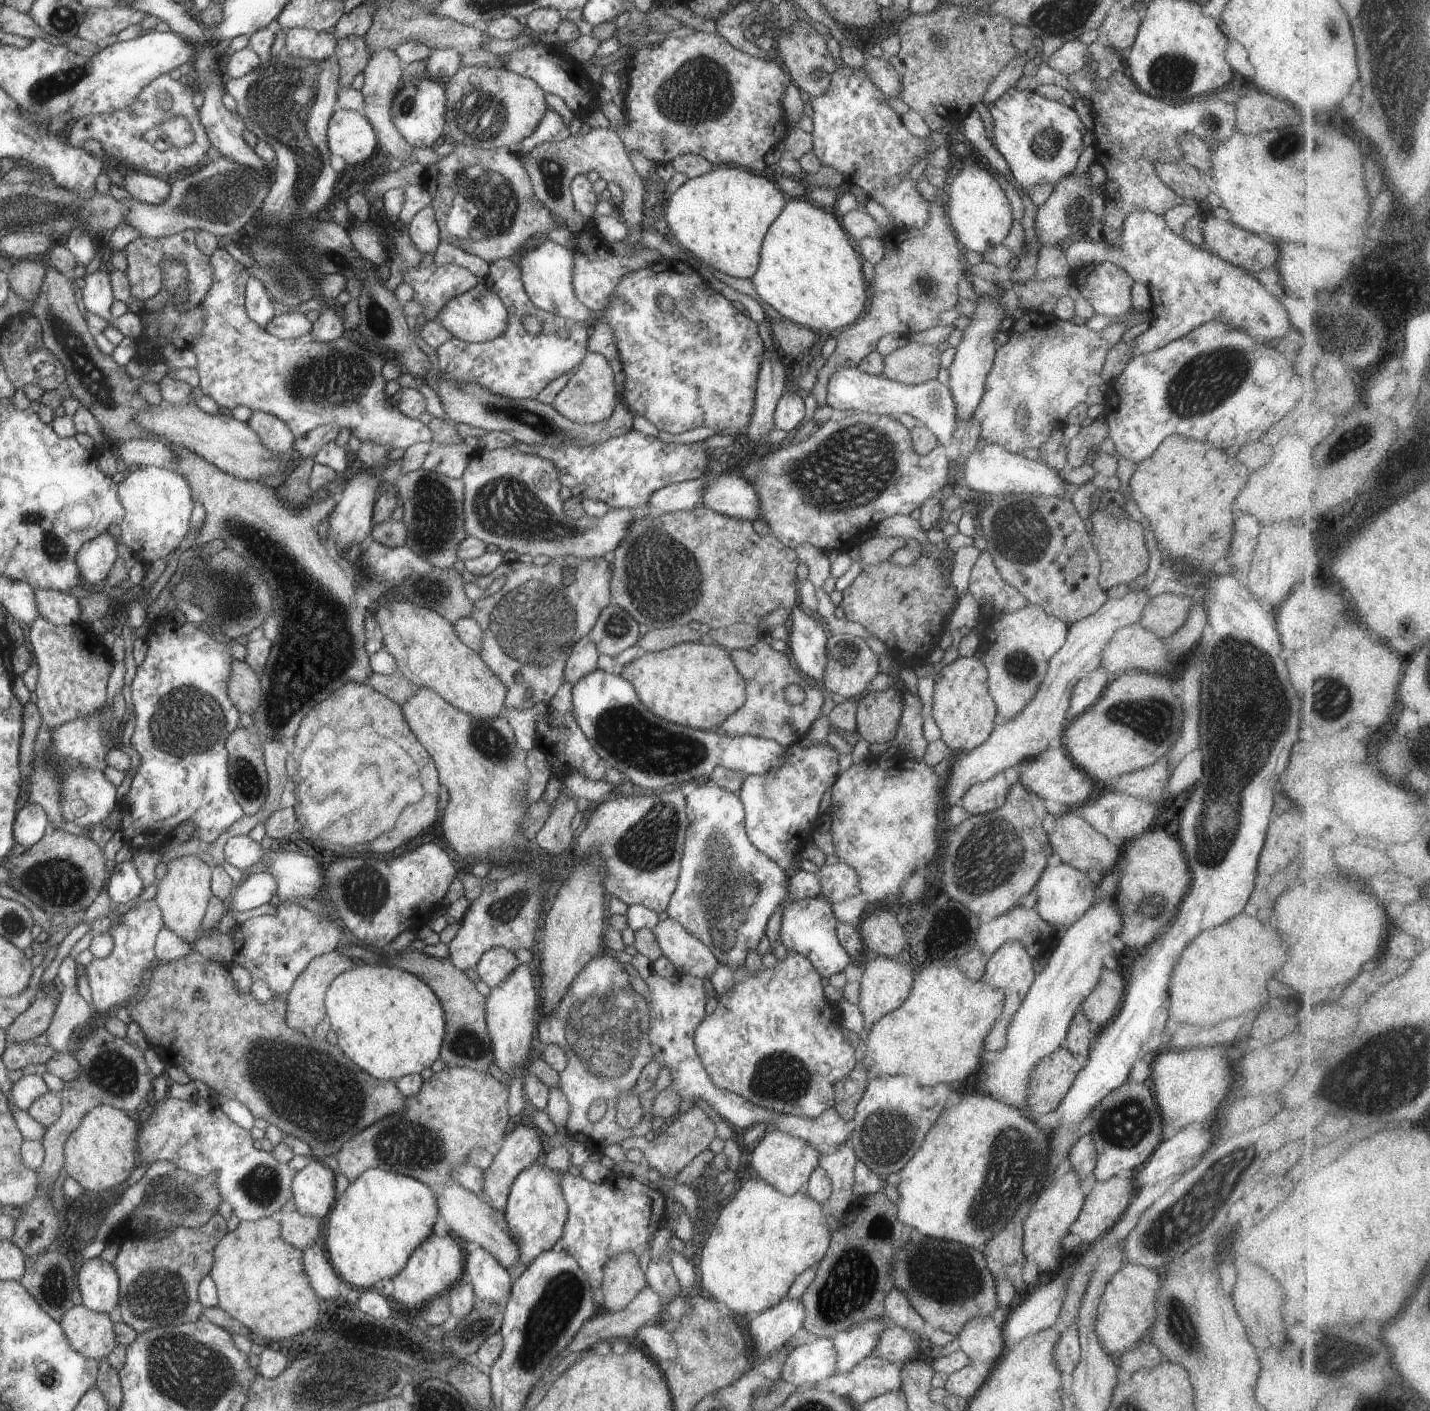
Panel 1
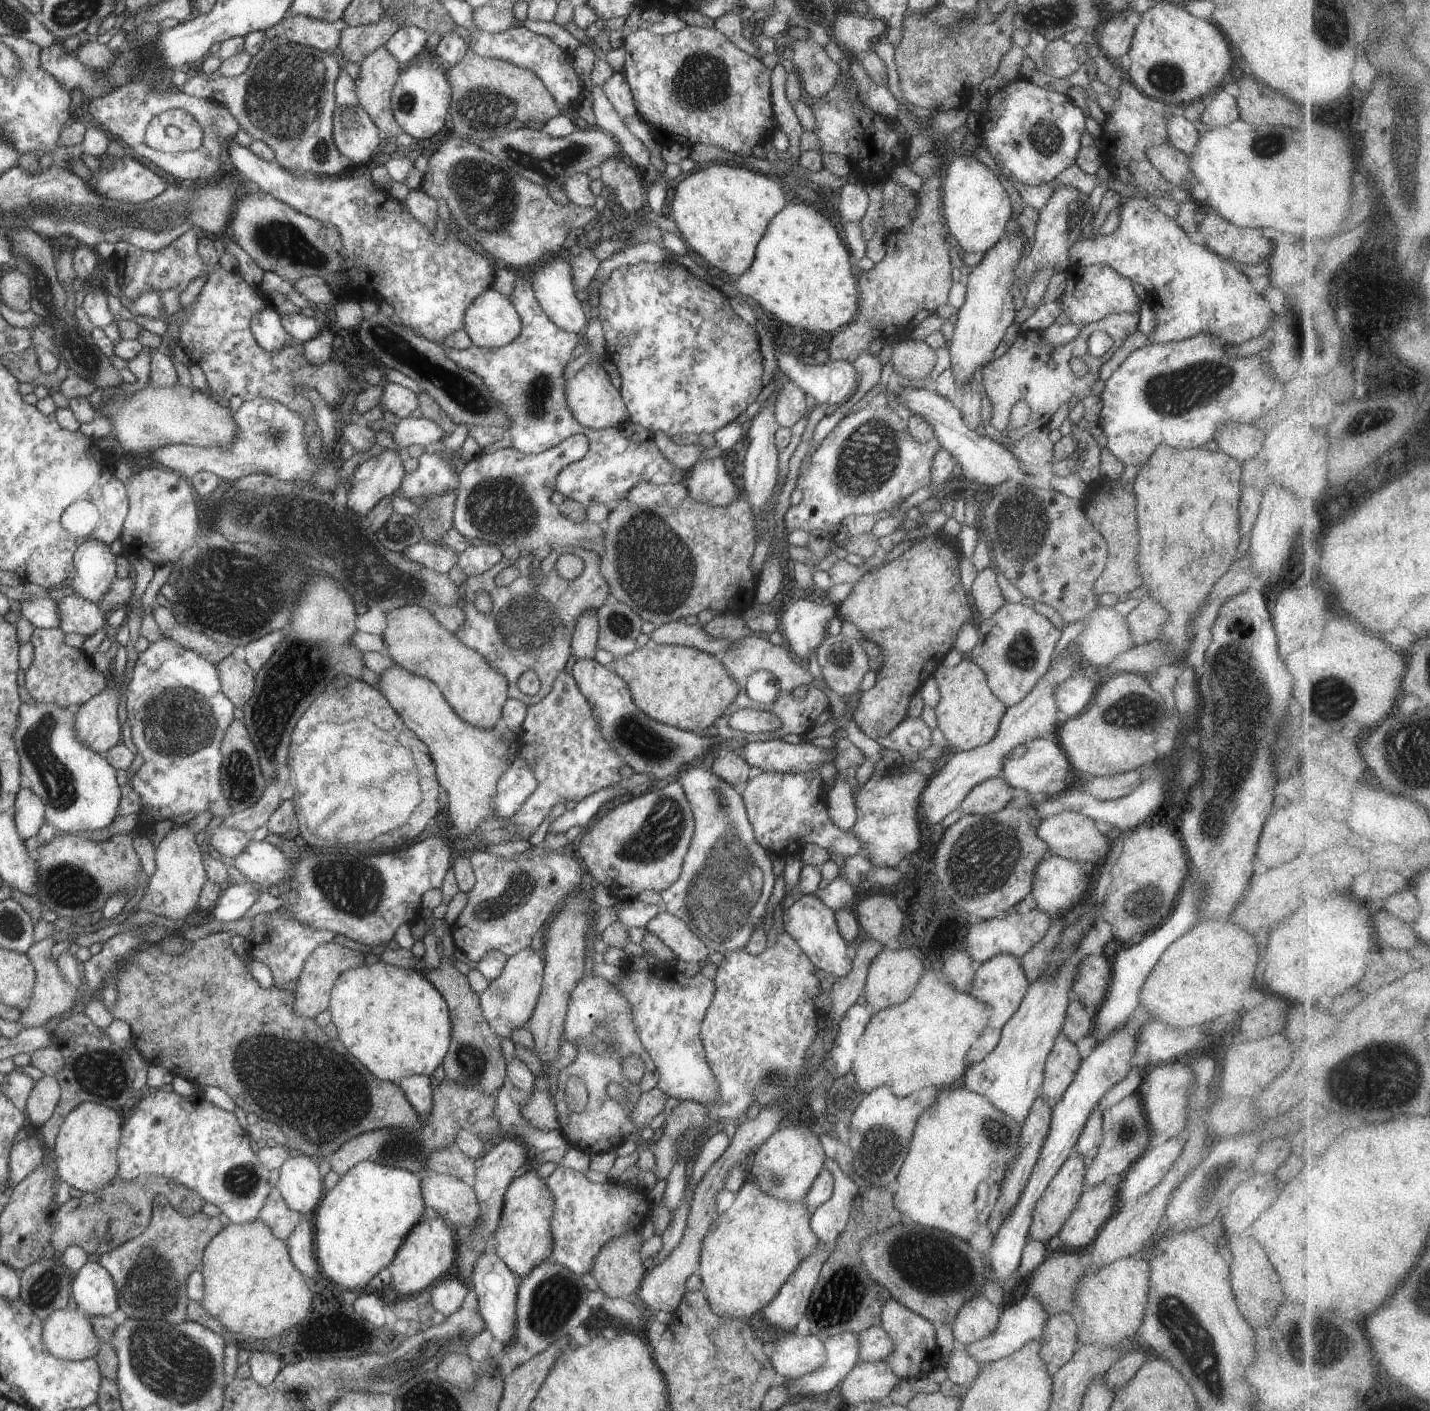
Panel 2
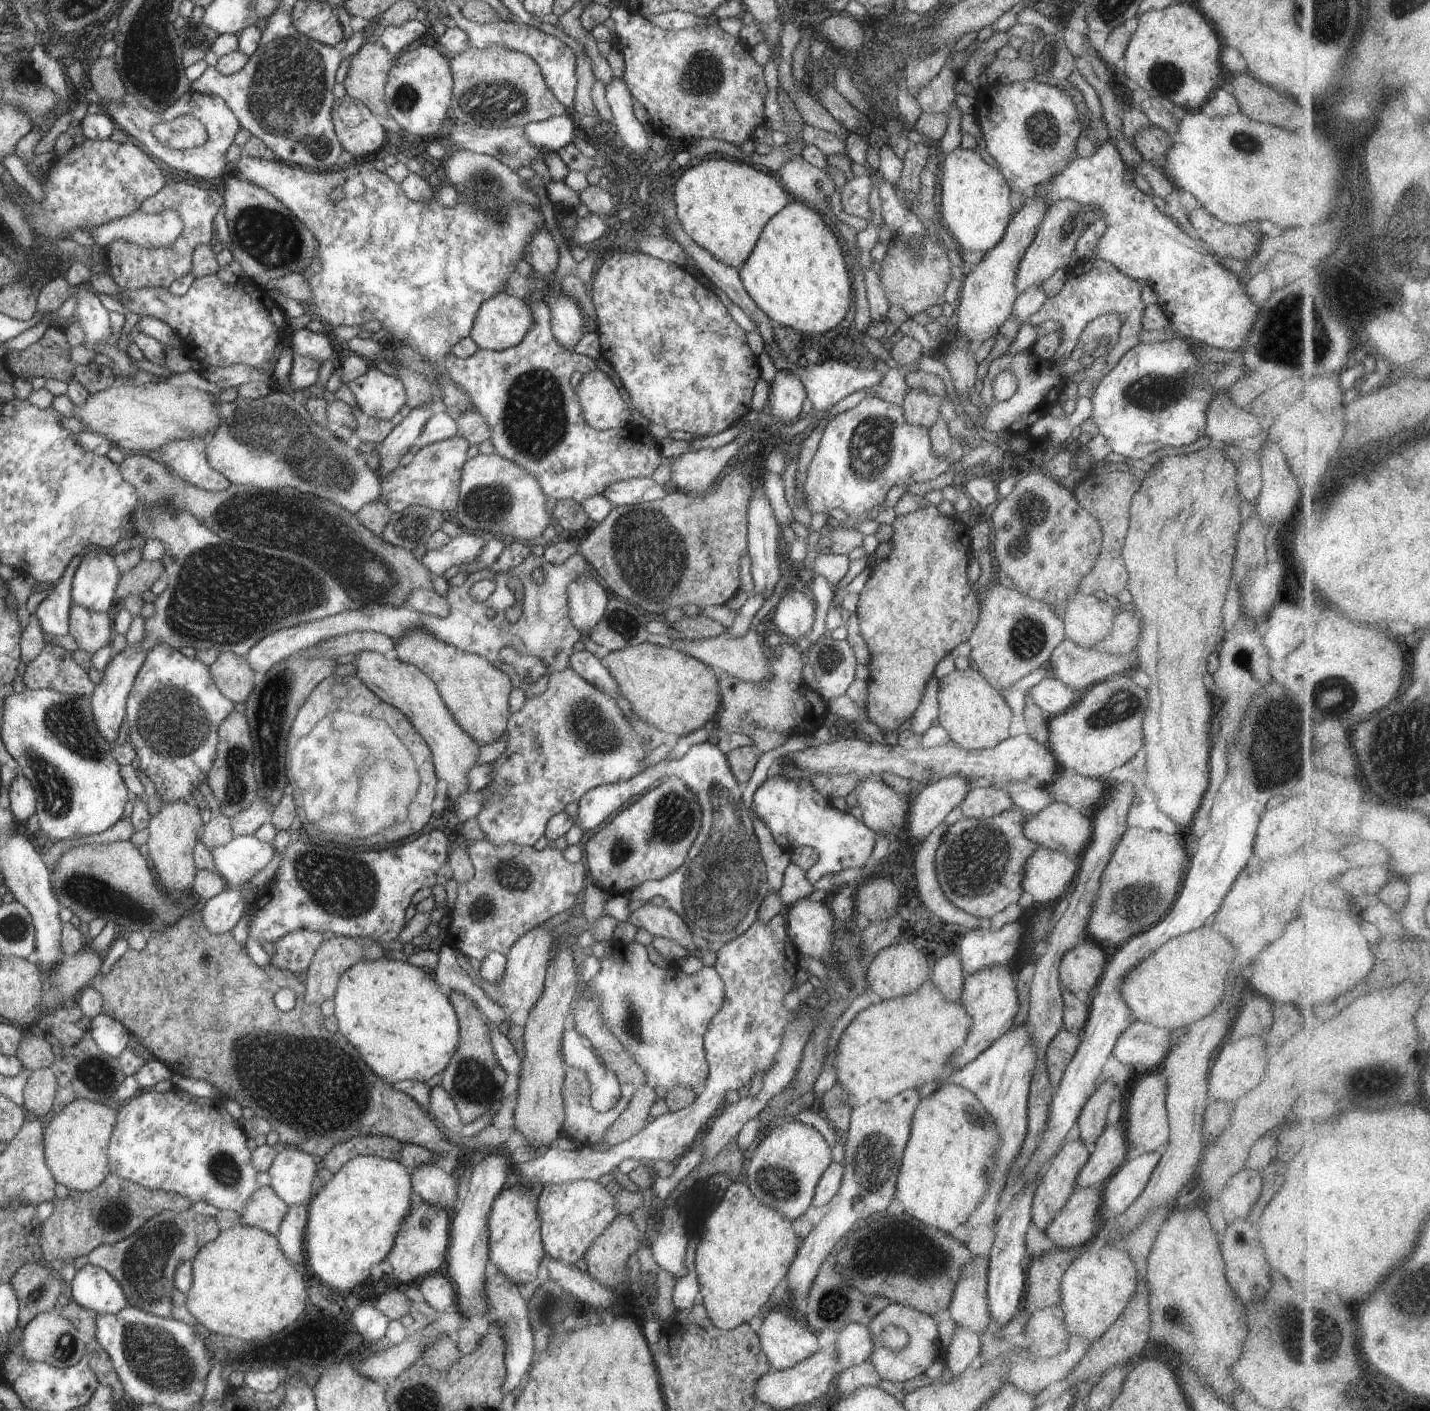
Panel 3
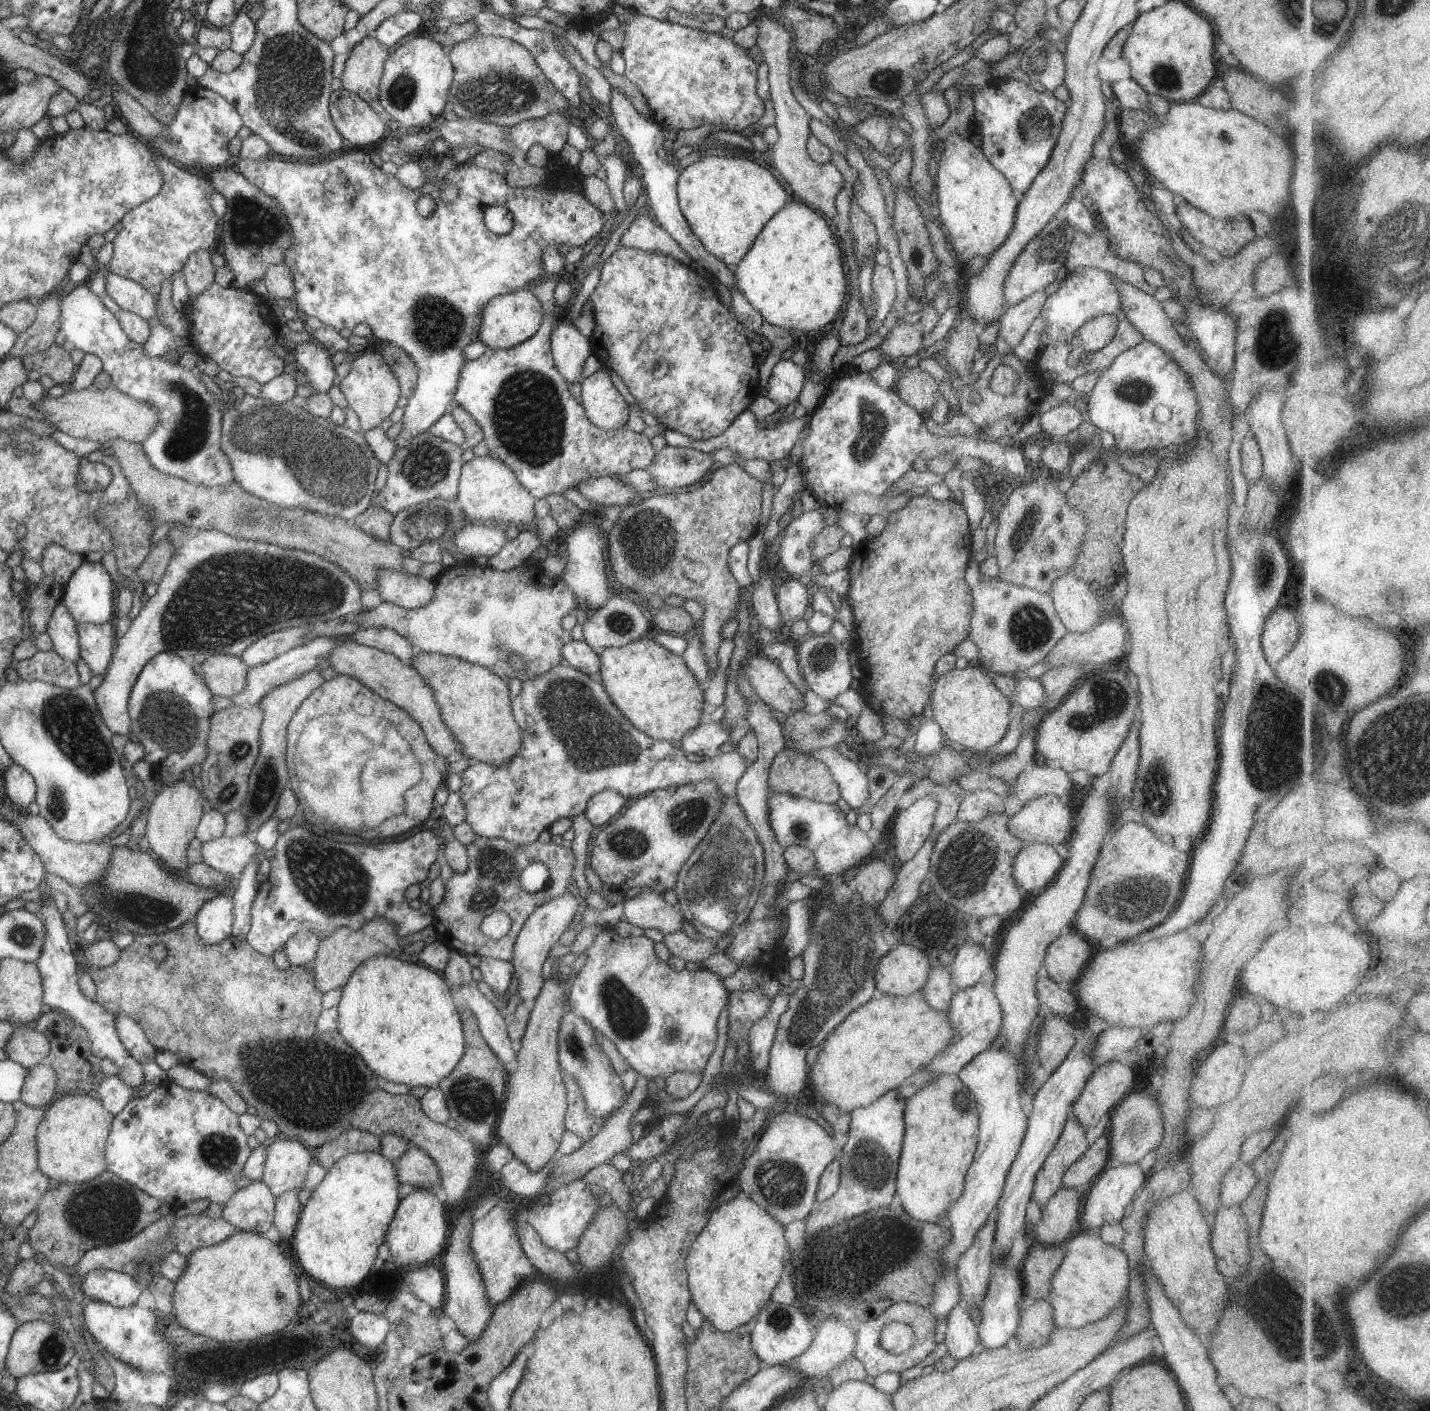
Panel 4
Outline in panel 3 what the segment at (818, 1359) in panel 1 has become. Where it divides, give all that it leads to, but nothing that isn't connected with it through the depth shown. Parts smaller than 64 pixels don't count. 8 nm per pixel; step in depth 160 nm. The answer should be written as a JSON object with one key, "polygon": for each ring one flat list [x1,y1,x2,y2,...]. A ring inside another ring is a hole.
{"polygon":[[783,1307,765,1314,758,1336,764,1354,777,1371,792,1368,812,1356,825,1341,822,1336,798,1324]]}

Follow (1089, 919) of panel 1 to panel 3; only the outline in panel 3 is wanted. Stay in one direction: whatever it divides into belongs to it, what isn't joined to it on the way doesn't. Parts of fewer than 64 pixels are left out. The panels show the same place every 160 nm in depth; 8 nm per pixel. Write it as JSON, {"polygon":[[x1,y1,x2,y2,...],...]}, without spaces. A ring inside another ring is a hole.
{"polygon":[[1025,1022,1024,1025,1011,1028,1004,1033,992,1043,992,1046,989,1046,976,1060,969,1062,964,1068,949,1069,945,1073,944,1082,960,1085,978,1097,982,1106,992,1115,1001,1140,999,1152,995,1155,995,1165,989,1171,988,1192,965,1222,968,1228,973,1229,980,1225,992,1227,996,1223,998,1217,996,1209,1007,1179,1007,1172,1020,1152,1027,1133,1027,1102,1038,1060,1031,1032]]}

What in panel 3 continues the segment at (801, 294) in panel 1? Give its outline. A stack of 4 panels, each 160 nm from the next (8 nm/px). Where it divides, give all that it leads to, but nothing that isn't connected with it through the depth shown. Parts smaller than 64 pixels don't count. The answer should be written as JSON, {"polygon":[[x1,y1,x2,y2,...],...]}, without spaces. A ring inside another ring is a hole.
{"polygon":[[800,200,788,203,766,223,754,250,739,270,746,292,772,323,790,326,801,334,824,334,836,328,855,302,853,278,844,262,846,249,835,229,830,229,825,221,818,210]]}

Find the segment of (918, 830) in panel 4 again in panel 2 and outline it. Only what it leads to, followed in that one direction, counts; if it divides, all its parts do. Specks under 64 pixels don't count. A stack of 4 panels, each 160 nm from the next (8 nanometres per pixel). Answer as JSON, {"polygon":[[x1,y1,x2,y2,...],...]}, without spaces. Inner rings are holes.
{"polygon":[[1077,639,1074,641,1074,652,1069,652,1068,647,1061,650,1052,659,1048,670,1040,677,1034,688,1018,704,1007,707,994,738,988,744,971,751,955,752,950,760,940,765,921,794,919,810,923,824,941,823,950,812,959,808,960,803,977,784,1001,776,1004,761,1013,748,1034,739,1047,738,1050,734,1055,735,1060,724,1056,719,1056,712,1059,710,1055,697,1056,687,1086,670,1084,658,1081,656,1081,646]]}

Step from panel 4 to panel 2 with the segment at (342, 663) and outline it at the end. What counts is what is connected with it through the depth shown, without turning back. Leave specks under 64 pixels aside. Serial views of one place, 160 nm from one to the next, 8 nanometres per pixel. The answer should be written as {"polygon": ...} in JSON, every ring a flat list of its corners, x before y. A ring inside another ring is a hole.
{"polygon":[[395,664,380,676,377,688,399,713,402,721,430,748,436,782,444,786,448,793,446,806,452,824,464,836,478,832,487,818,498,817,493,805,497,782,511,765,508,756,511,742,504,738,503,728,472,726,457,714,435,682,412,674,401,666]]}

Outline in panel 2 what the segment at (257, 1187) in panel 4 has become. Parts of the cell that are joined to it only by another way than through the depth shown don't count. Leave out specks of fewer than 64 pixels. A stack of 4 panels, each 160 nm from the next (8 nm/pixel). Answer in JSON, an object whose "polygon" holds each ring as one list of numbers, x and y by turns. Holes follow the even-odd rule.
{"polygon":[[275,1187,269,1195,268,1202,263,1206,258,1220,268,1223,273,1234,276,1234,277,1238,286,1242,295,1232,302,1218,303,1216,299,1212,290,1209,283,1195]]}

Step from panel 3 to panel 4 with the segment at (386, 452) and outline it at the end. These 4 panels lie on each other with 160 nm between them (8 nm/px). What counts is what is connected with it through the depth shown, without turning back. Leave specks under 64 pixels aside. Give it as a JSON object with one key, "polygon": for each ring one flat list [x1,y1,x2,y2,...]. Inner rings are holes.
{"polygon":[[350,150,350,152,342,152,338,158,328,160,328,162,310,162,308,160,288,160,275,155,268,155,259,158,258,160,238,160,236,170,242,176,245,176,254,186,257,186,264,194,271,196,277,200,284,209,288,219,288,225,293,232,293,245,286,251,285,264,292,273,293,281,297,290,295,301,299,312,304,316,314,316,318,318,324,325,331,326,337,331,343,328,352,330,358,324,365,322,370,325,372,332,376,338,380,340,388,340,393,345,402,347,417,364,419,368,417,385,412,397,404,408,404,415,401,419,402,428,408,430,412,437,422,434,431,428,432,425,446,412,450,400,454,399,456,387,459,384,460,369,463,368,466,362,466,347,478,338,479,326,483,320,483,310,487,302,491,298,511,293,515,290,526,288,532,282,538,282,546,278,545,270,542,264,542,251,545,246,560,244,570,244,570,248,578,248,584,246,590,238,603,235,607,230,610,219,599,211,595,206,588,202,588,199,583,195,581,189,580,178,578,174,572,174,572,169,567,168,563,172,550,172,550,176,556,177,554,188,546,188,547,182,538,188,519,189,511,187,505,177,500,173,489,171,472,165,470,162,464,164,456,164,442,178,446,182,452,183,460,190,460,196,456,202,448,204,441,200,438,196,438,186,436,183,427,183,419,189,412,190,405,187,395,176,388,175,381,168,376,168,370,160,370,156,362,150],[430,194,436,201,436,210,430,216,422,216,417,209,415,202,422,195],[503,206,513,214,513,229,504,236,498,236,491,233,485,225,483,214,486,207]]}

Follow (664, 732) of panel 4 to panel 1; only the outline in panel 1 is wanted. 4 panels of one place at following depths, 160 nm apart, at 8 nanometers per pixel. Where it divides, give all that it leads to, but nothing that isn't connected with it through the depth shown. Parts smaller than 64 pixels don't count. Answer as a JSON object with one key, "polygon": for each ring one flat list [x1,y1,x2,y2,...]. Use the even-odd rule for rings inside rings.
{"polygon":[[709,640,700,643,680,643,653,653,644,653,621,668,622,678,632,683,642,704,656,716,693,729,718,730,722,721,742,708,747,699,745,678,736,668,727,649]]}

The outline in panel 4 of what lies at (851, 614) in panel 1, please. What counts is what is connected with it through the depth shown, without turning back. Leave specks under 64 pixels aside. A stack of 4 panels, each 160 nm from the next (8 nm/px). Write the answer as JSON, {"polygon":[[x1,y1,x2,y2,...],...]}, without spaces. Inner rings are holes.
{"polygon":[[927,494,922,497,912,497,907,505,901,510,887,514,887,524,884,531,877,537,868,538,856,550,853,560,849,566,850,588,847,592,847,601,853,610,854,632,857,647,854,648,857,654,859,667,865,676,860,677,861,695,865,698,865,704,882,717,894,717,903,721,909,721,912,717,922,716,924,707,931,700,931,692,934,681,932,674,935,672,935,664,948,653,953,653,954,649,963,641,969,638,971,631,971,618,973,613,973,598,970,582,965,580,967,566,971,556,971,530,964,512,964,507,958,501,951,498,939,501]]}

